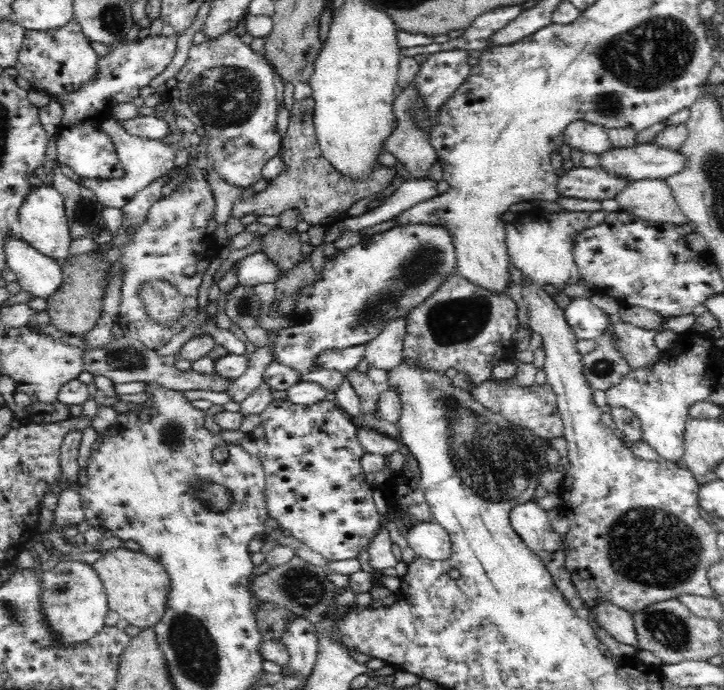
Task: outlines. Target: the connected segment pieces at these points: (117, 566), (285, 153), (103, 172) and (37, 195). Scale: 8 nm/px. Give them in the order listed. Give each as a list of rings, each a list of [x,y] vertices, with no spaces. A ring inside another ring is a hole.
[[[126,547],[110,549],[91,566],[99,575],[107,593],[109,610],[117,612],[120,619],[132,626],[146,629],[154,627],[166,613],[166,602],[171,588],[167,571],[156,560],[142,551],[132,551]]]
[[[311,96],[304,100],[294,101],[288,132],[282,143],[282,159],[285,163],[283,171],[273,179],[269,185],[248,200],[240,199],[233,204],[231,218],[240,219],[246,214],[277,216],[279,217],[289,208],[298,209],[298,214],[310,227],[322,226],[330,228],[348,217],[348,209],[358,200],[372,196],[385,189],[395,186],[398,182],[396,168],[388,168],[379,164],[368,174],[368,178],[355,180],[336,171],[332,164],[324,158],[314,125],[315,103]],[[389,184],[389,185],[388,185]]]
[[[164,35],[150,36],[135,41],[113,42],[109,44],[110,51],[104,56],[98,56],[97,75],[92,82],[60,96],[50,97],[52,101],[62,105],[64,116],[58,126],[56,148],[58,160],[78,176],[84,178],[122,178],[124,168],[118,159],[116,146],[110,137],[100,131],[104,120],[109,120],[115,105],[132,103],[138,97],[140,90],[148,87],[152,78],[164,71],[171,64],[176,52],[176,37]]]
[[[45,184],[38,187],[33,186],[20,206],[19,221],[22,240],[33,246],[38,252],[59,262],[63,262],[71,256],[72,236],[69,230],[64,197],[56,187]]]

